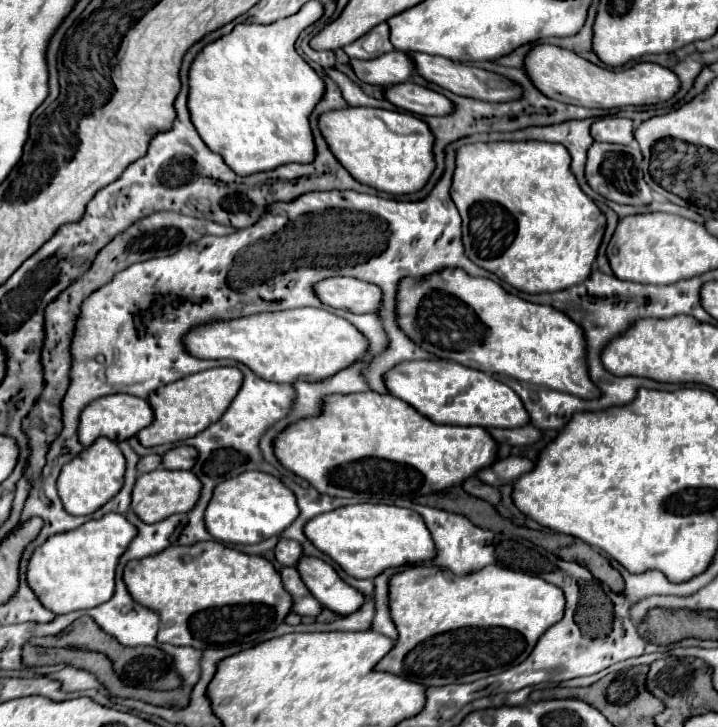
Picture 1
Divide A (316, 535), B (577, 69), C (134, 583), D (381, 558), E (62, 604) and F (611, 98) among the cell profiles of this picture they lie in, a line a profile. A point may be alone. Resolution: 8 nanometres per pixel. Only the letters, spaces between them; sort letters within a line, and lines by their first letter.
A D
B F
C
E

